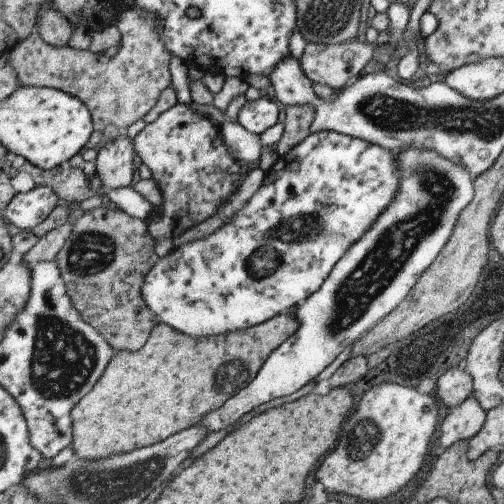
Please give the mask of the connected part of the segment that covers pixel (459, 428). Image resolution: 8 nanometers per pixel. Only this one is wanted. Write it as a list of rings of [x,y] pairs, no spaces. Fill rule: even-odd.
[[[467,397],[461,404],[451,407],[439,426],[439,448],[448,449],[459,441],[469,440],[481,427],[484,410],[472,397]]]

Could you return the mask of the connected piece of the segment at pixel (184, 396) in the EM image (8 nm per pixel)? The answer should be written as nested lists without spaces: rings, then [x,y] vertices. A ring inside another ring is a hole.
[[[279,314],[272,316],[261,324],[250,326],[249,328],[239,330],[239,332],[233,332],[233,334],[219,334],[217,336],[189,338],[189,336],[183,336],[181,332],[176,331],[174,328],[167,326],[166,324],[159,323],[155,325],[149,333],[147,342],[138,351],[117,351],[114,353],[114,357],[109,360],[107,366],[104,368],[102,375],[97,379],[92,389],[82,396],[75,407],[70,410],[70,421],[72,426],[72,441],[70,448],[72,448],[73,454],[79,459],[87,459],[88,461],[93,459],[104,459],[111,455],[118,455],[121,453],[128,453],[135,449],[141,448],[141,446],[149,446],[149,444],[155,444],[155,442],[161,442],[165,438],[169,438],[171,434],[183,430],[183,428],[189,428],[193,424],[197,424],[203,414],[223,406],[223,402],[227,398],[231,398],[237,391],[242,389],[247,383],[251,382],[251,379],[257,374],[259,367],[265,362],[265,359],[274,351],[284,340],[287,340],[291,336],[292,332],[295,332],[296,321],[288,318],[286,314]]]

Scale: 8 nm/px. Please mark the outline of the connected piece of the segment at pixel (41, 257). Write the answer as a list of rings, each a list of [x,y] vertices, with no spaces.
[[[69,223],[52,229],[42,238],[38,238],[37,242],[18,259],[25,263],[29,269],[37,263],[53,261],[71,229],[72,226]]]

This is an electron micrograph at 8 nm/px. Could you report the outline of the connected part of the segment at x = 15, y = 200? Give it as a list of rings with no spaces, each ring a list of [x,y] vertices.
[[[36,185],[27,192],[14,193],[1,215],[21,231],[30,231],[47,218],[57,203],[59,200],[53,191]]]

